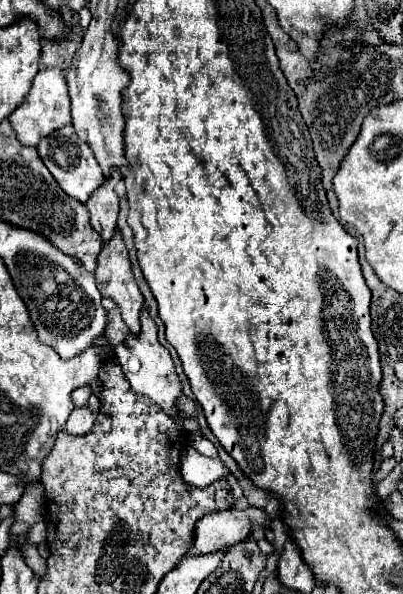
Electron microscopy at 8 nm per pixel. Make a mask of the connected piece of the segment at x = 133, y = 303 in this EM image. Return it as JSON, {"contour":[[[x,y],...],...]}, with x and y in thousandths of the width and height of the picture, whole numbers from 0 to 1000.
{"contour":[[[283,399],[273,412],[253,416],[238,453],[238,480],[258,500],[273,500],[303,524],[303,537],[328,564],[347,561],[347,524],[357,500],[337,480],[318,419],[303,399]]]}

